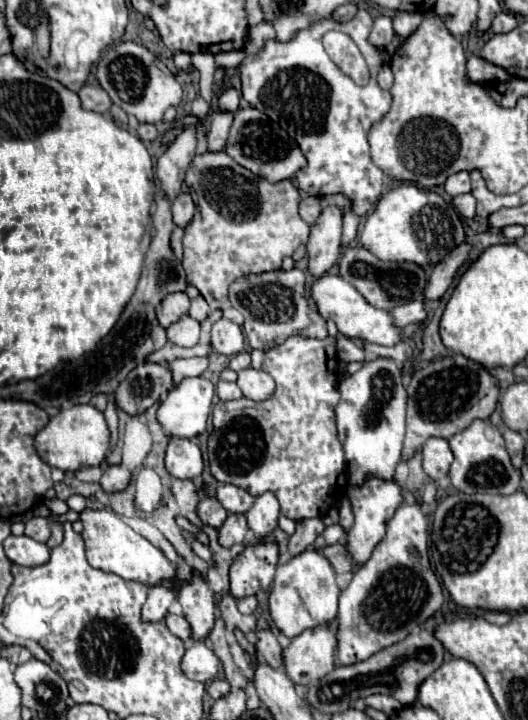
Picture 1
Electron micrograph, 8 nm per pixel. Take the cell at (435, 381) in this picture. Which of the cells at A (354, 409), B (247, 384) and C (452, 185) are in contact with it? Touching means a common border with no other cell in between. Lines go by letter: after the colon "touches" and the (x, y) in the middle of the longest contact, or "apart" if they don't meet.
A: touches (405, 423)
B: apart
C: apart

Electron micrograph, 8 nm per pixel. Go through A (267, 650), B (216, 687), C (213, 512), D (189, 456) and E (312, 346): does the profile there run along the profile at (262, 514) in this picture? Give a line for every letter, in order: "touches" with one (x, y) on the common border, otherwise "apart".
A: apart
B: apart
C: apart
D: apart
E: touches (275, 498)

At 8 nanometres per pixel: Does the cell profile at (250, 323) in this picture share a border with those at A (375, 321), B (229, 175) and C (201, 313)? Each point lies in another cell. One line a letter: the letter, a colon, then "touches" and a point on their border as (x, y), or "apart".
A: touches (321, 315)
B: touches (248, 274)
C: apart

